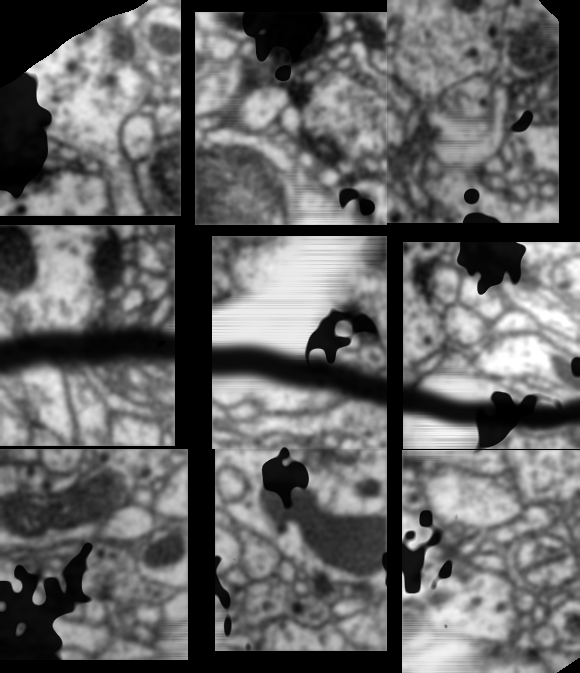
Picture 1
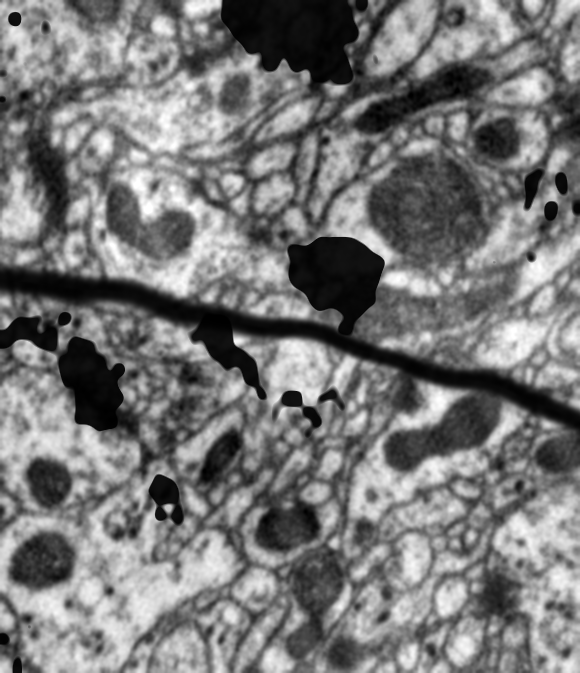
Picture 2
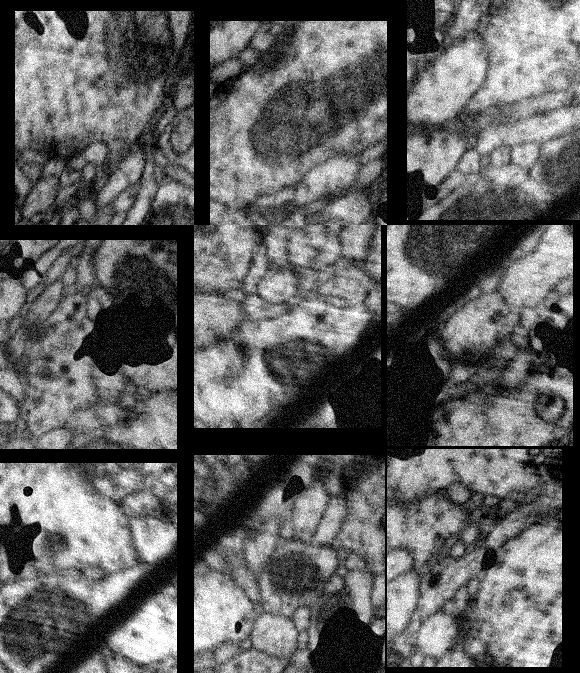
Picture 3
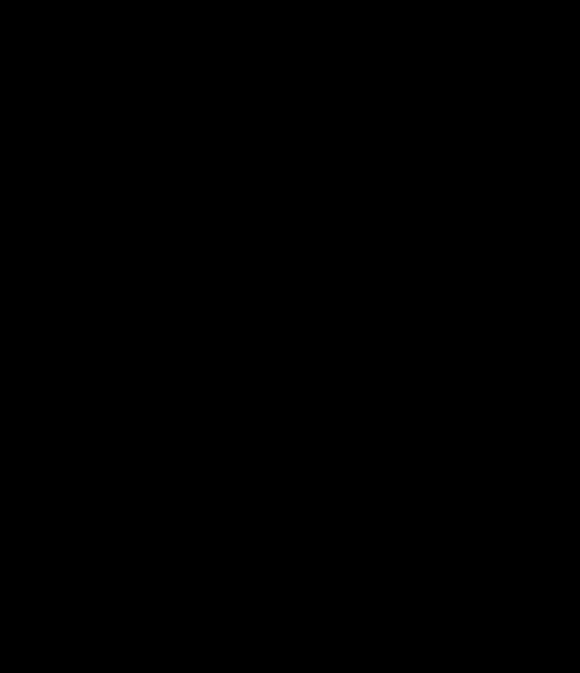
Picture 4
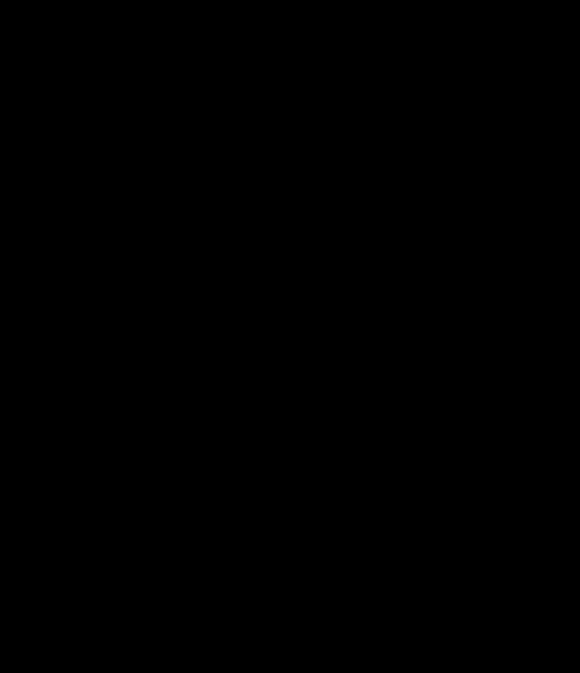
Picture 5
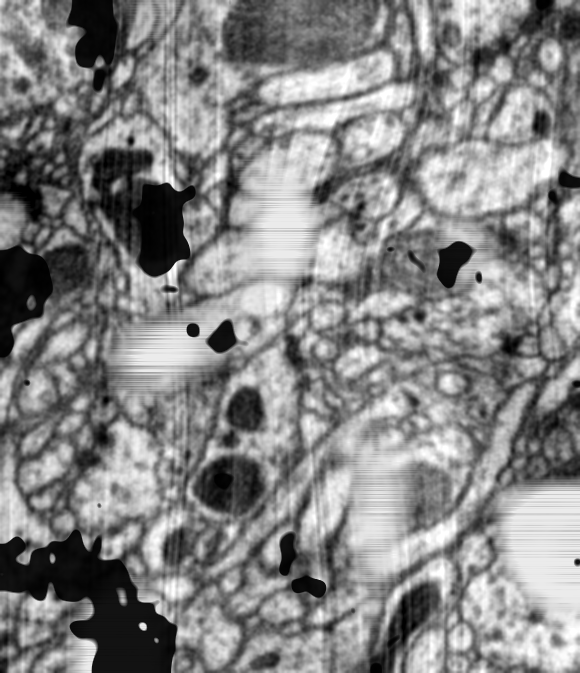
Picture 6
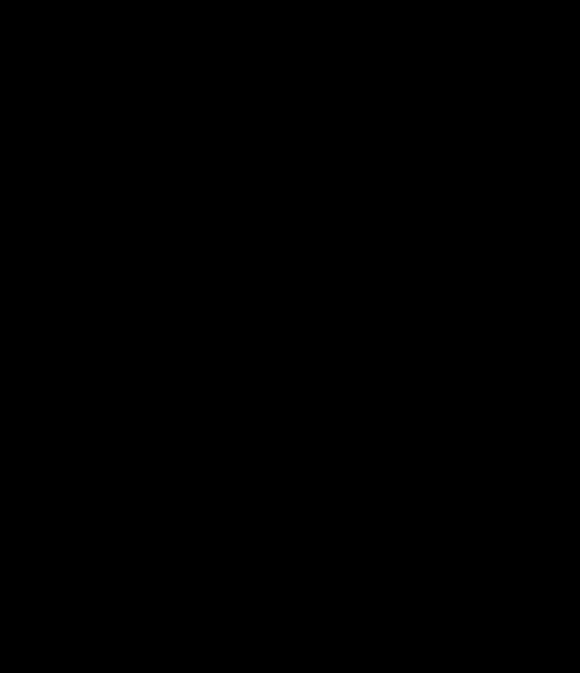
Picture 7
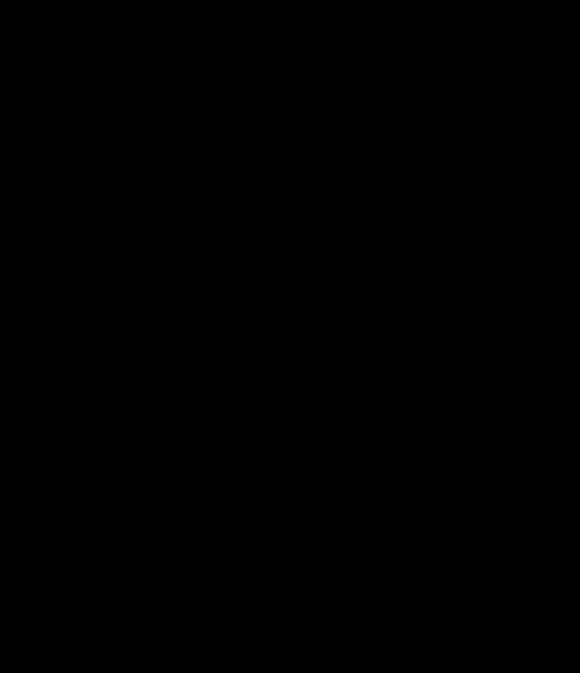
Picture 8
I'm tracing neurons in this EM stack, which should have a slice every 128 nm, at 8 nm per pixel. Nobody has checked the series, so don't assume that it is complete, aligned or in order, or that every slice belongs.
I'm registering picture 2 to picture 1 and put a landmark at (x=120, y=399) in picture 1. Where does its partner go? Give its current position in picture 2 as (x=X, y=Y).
(x=267, y=494)

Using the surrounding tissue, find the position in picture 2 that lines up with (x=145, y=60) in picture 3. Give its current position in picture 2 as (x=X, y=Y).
(x=98, y=15)

